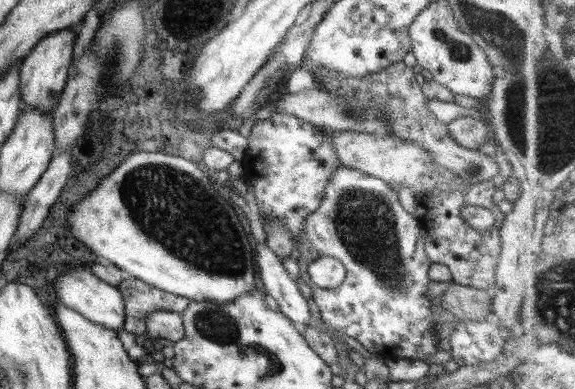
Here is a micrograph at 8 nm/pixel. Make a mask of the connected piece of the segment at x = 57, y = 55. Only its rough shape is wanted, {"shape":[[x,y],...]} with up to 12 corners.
{"shape":[[50,32],[19,64],[21,112],[51,113],[74,32]]}

